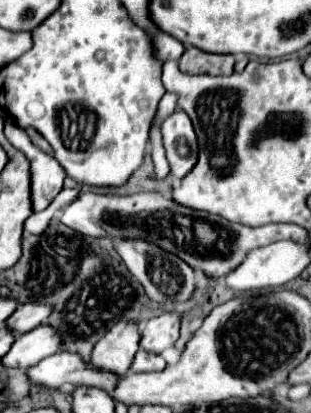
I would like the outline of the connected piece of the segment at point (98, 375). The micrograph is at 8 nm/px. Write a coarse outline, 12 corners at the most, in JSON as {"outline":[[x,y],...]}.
{"outline":[[59,351],[31,367],[51,389],[95,385],[111,395],[121,377]]}

